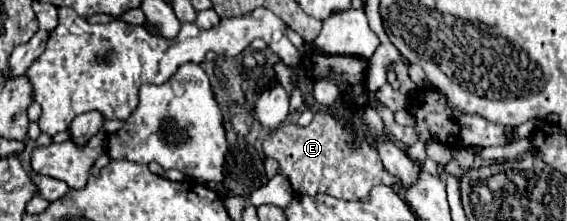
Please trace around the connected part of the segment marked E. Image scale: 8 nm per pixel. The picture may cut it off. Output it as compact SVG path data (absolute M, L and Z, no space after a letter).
M330 112L314 114L314 120L306 128L298 128L290 122L272 130L264 140L264 154L278 160L280 174L290 180L296 194L328 194L340 200L364 200L378 184L398 184L398 180L384 170L376 150Z

